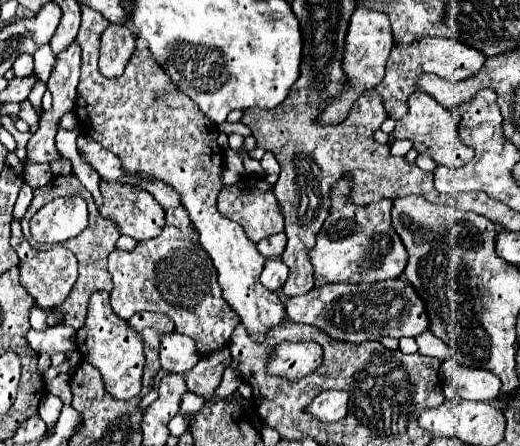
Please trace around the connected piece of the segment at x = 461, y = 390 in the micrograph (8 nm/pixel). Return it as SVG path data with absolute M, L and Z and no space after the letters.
M453 359L445 361L441 371L445 379L453 383L461 399L483 403L499 399L501 383L497 375L491 375L491 371L467 371L465 367L459 367L459 363L455 363Z

